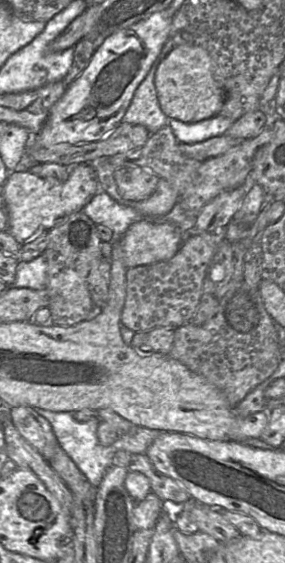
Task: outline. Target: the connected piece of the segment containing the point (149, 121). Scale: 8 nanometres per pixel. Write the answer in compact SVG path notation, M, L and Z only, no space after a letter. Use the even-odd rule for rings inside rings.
M169 38L151 66L147 76L135 91L124 115L124 122L142 125L147 128L150 134L168 125L170 119L163 113L159 106L155 87L155 76L160 63L175 47L174 41Z

